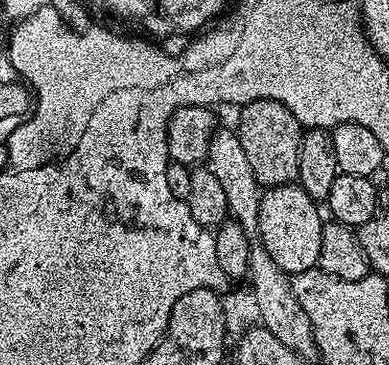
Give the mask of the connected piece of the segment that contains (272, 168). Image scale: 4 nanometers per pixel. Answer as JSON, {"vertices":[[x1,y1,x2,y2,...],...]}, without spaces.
{"vertices":[[268,99,244,103,238,111,237,134,241,149,245,149,245,157,253,168,253,177,257,177,260,188,268,189,296,182,301,165,301,137,305,130,297,117,293,117,293,113,289,113,289,109,285,109,281,101]]}

